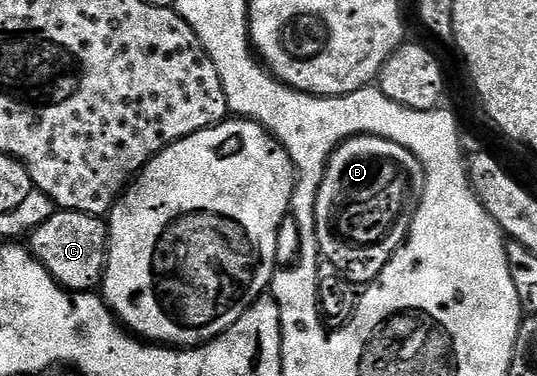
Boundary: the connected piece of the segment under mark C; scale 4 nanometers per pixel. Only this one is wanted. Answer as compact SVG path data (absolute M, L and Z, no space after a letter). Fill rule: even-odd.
M56 209L45 224L38 225L31 233L30 240L32 240L32 243L30 242L32 254L65 291L92 291L101 286L104 266L108 263L108 224L101 216Z

